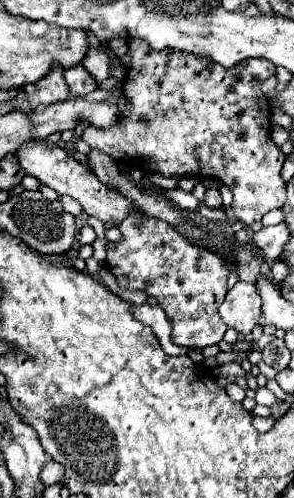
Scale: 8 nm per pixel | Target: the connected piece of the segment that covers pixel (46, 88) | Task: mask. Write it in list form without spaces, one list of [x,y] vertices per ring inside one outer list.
[[[56,66],[56,68],[52,68],[52,72],[48,76],[38,80],[36,84],[26,84],[24,86],[24,92],[28,94],[28,100],[30,100],[32,108],[58,104],[58,102],[68,100],[68,86],[64,82],[62,72],[64,70],[60,70],[60,66]]]

